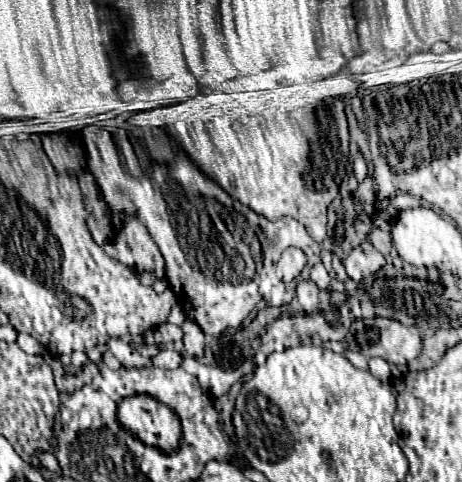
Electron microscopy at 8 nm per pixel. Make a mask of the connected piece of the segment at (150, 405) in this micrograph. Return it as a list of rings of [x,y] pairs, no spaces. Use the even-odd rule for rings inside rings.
[[[149,394],[123,398],[117,408],[117,420],[141,442],[171,453],[179,446],[182,429],[177,414]],[[177,438],[177,439],[176,439]]]

